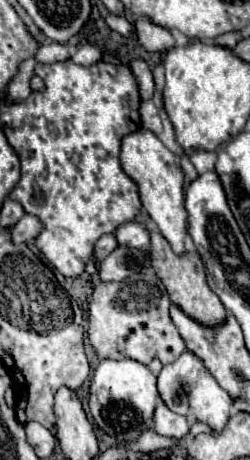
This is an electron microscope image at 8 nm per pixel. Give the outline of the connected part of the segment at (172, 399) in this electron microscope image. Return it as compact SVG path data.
M184 352L176 362L166 364L162 368L162 372L158 374L158 390L160 390L162 402L170 410L186 418L192 418L196 422L206 422L206 426L210 426L214 432L222 430L226 422L230 420L232 398L228 396L226 390L218 386L212 374L204 368L204 364L192 352Z

